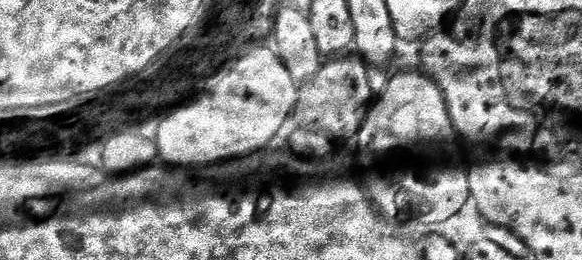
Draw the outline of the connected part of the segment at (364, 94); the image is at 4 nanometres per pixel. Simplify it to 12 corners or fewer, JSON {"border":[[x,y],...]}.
{"border":[[338,56],[300,90],[300,114],[353,139],[376,88],[361,57]]}

